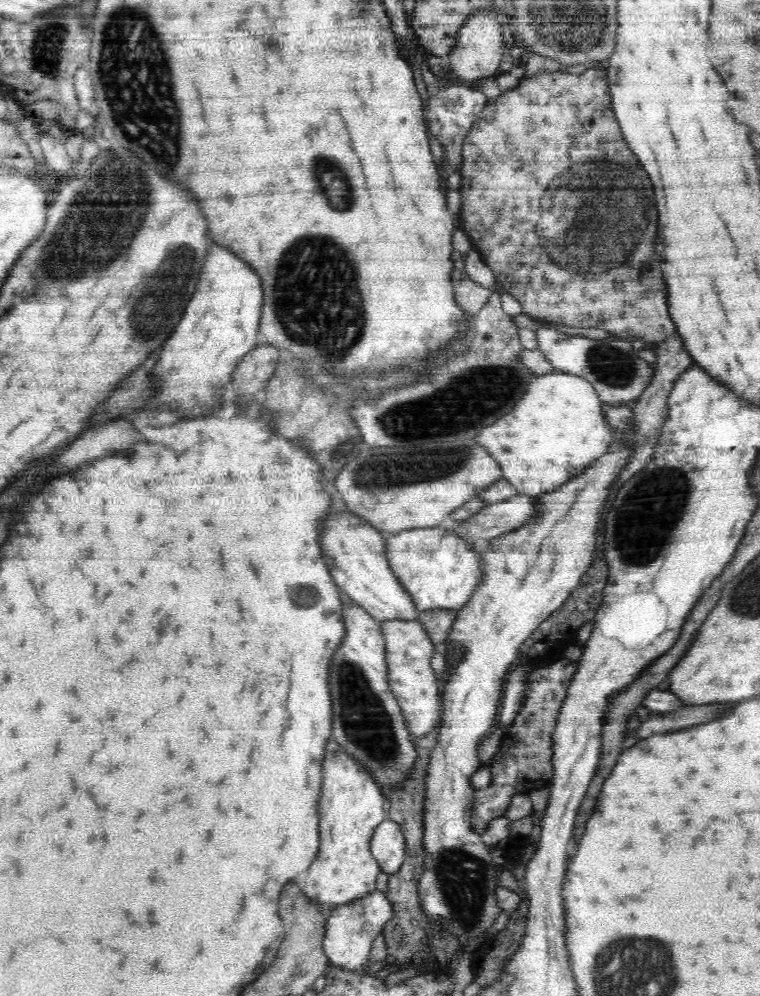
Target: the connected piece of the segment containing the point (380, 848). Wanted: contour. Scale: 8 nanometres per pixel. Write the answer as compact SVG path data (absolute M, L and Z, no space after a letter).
M393 820L382 821L374 830L369 843L379 869L386 876L394 876L406 856L405 838L399 824Z

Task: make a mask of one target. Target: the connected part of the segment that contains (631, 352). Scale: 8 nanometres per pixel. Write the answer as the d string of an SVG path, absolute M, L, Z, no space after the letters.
M550 326L538 329L536 338L538 348L551 362L556 372L581 376L595 388L603 404L609 404L609 406L634 405L654 376L653 365L649 365L638 357L637 351L632 348L631 341L615 336L608 336L606 340L594 340L580 335L569 336Z

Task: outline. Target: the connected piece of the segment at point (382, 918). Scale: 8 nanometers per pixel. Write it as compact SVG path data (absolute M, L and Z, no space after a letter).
M376 888L372 894L352 900L348 904L334 906L325 922L325 937L322 949L328 957L329 965L346 971L358 971L369 964L368 957L375 938L384 931L384 924L393 916L393 908L386 893Z

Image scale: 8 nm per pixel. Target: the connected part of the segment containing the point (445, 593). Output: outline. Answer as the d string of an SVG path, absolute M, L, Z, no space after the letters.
M440 526L413 528L385 540L386 558L400 585L412 595L420 612L430 609L459 611L482 583L482 559L475 548L452 530Z

